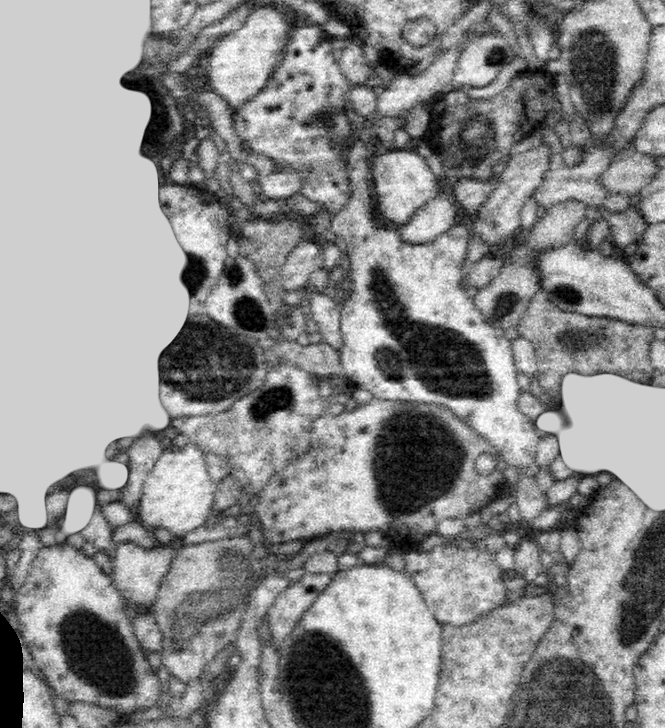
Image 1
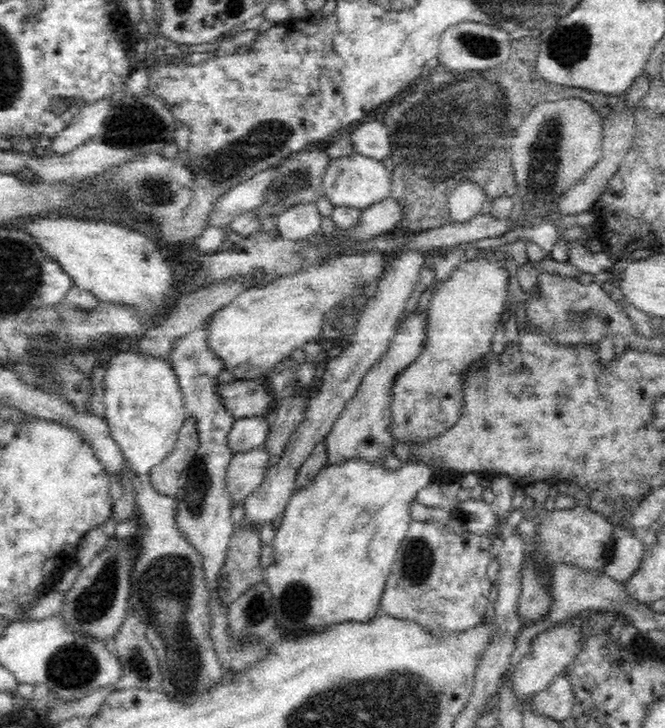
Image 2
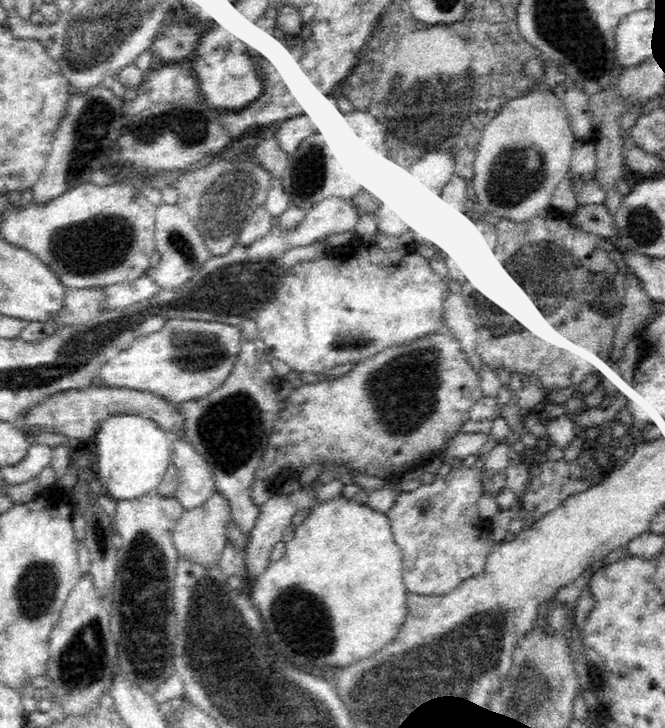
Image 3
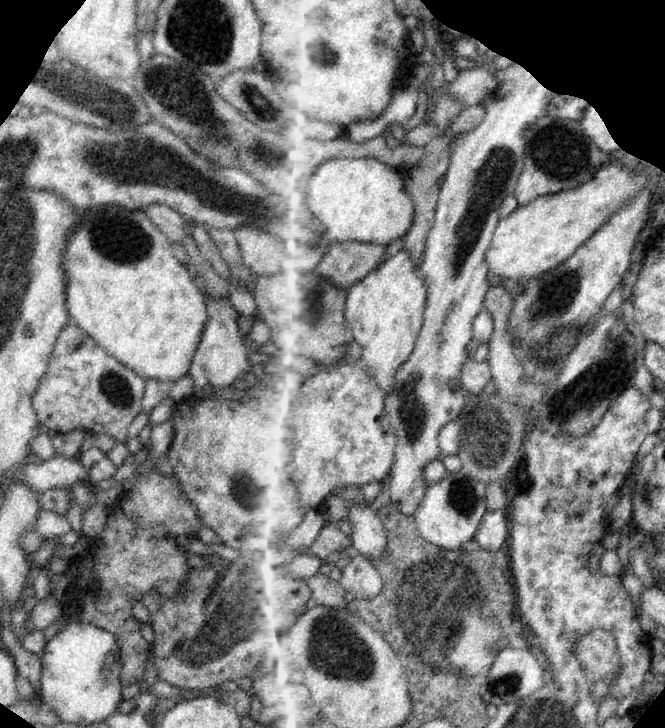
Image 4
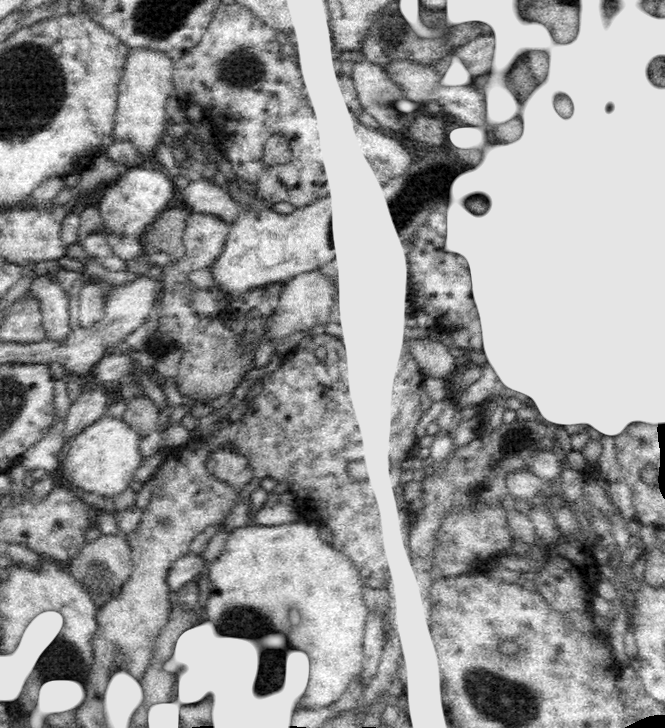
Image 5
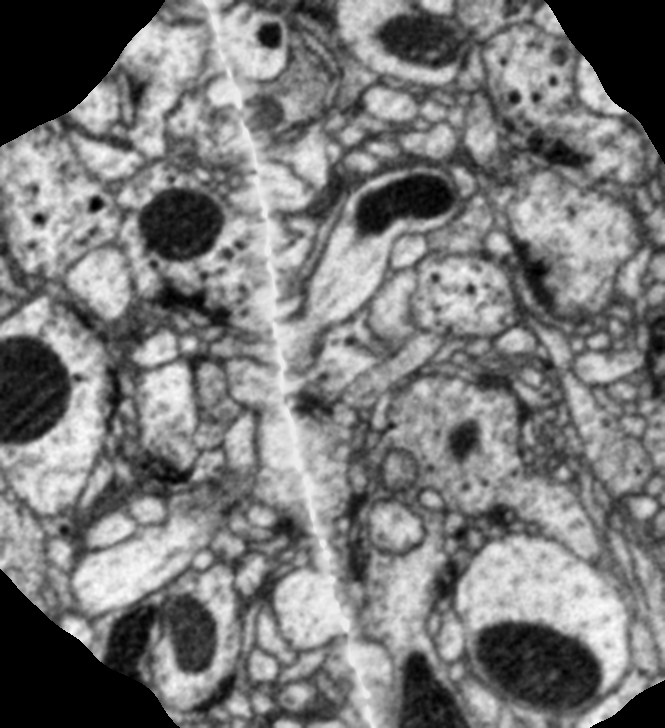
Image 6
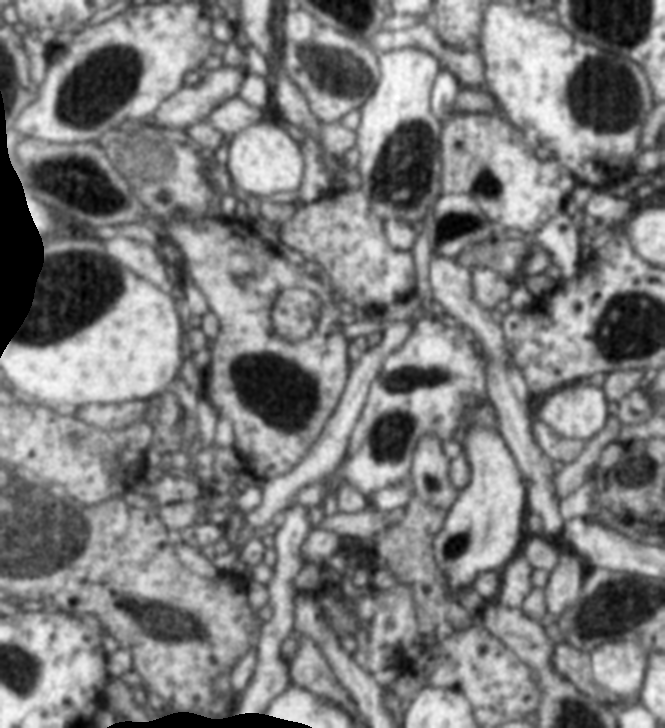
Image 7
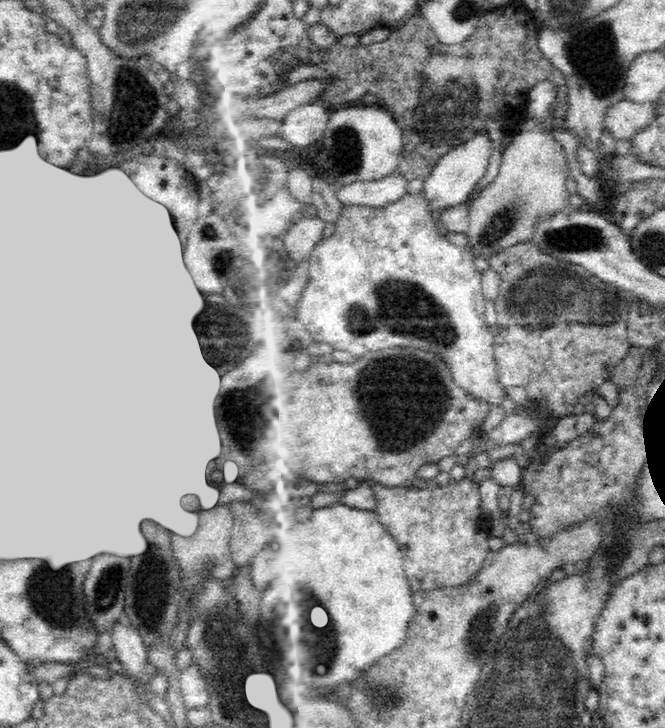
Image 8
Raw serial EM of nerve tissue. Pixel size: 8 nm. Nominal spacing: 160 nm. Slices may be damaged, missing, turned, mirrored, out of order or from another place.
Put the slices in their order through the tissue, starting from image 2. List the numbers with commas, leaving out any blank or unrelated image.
2, 4, 3, 8, 1, 7, 6, 5

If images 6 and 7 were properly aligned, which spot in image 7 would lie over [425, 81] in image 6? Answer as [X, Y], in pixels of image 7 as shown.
[561, 601]

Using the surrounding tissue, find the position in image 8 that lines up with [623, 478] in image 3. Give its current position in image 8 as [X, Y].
[624, 493]

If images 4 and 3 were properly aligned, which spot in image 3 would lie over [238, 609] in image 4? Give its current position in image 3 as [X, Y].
[538, 276]

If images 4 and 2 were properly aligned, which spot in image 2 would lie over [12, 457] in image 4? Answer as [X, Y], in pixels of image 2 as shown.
[535, 585]

